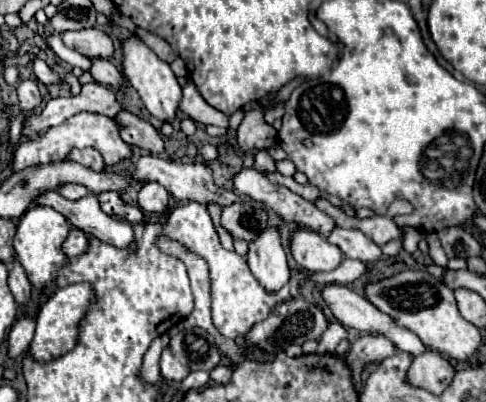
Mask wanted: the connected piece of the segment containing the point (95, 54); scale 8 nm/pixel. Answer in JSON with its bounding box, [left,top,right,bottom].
[61,28,113,60]

